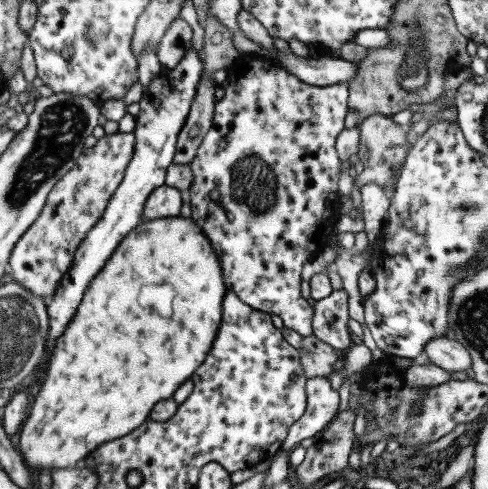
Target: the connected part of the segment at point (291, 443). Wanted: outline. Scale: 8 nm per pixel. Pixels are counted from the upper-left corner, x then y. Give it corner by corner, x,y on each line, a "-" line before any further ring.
328,377
307,379
307,407
300,420
288,428
288,436
278,451
293,450
304,438
322,432
340,410
340,396

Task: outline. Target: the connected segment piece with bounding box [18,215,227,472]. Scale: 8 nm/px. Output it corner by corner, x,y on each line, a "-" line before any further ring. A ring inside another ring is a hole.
182,216
166,217
152,219
151,221
141,221
136,228
128,233
124,240
118,245
114,254
106,261
102,270
96,277
90,281
88,289
84,291
84,296
74,317
70,319
69,324
63,331
63,334
55,341
55,346
51,356
47,359
46,377
41,385
33,392
30,409
27,411
26,420
24,420
20,428
20,438
18,438
18,450
21,452
23,462
34,470
41,472
52,471
53,469
71,469
79,467
90,454
100,444
122,438
132,430
136,430
140,424
144,424
149,419
151,412
156,402
161,402
170,398
178,390
180,384
184,384
188,378
194,374
194,370
206,360
208,350
212,348
212,342
216,338
216,330
219,330
220,322
222,321
222,301
226,295
226,284
222,276
222,264
218,254
214,252
208,236
202,232
202,228
192,220
191,217
185,218
-
158,294
160,294
160,308
156,308
156,316
150,318
142,312
142,302
144,304
152,304
152,296
156,296
158,304

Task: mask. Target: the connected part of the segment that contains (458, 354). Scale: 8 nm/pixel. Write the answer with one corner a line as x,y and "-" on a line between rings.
441,337
428,342
426,356
432,364
448,372
460,372
472,369
472,358
468,350
452,337

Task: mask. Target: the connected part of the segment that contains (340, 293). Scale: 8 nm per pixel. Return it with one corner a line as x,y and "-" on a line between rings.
344,289
333,290
330,296
317,300
313,306
313,336
338,352
342,353
344,350
349,350
354,345
352,345
352,334
348,327
348,321
350,320
348,314
349,296

